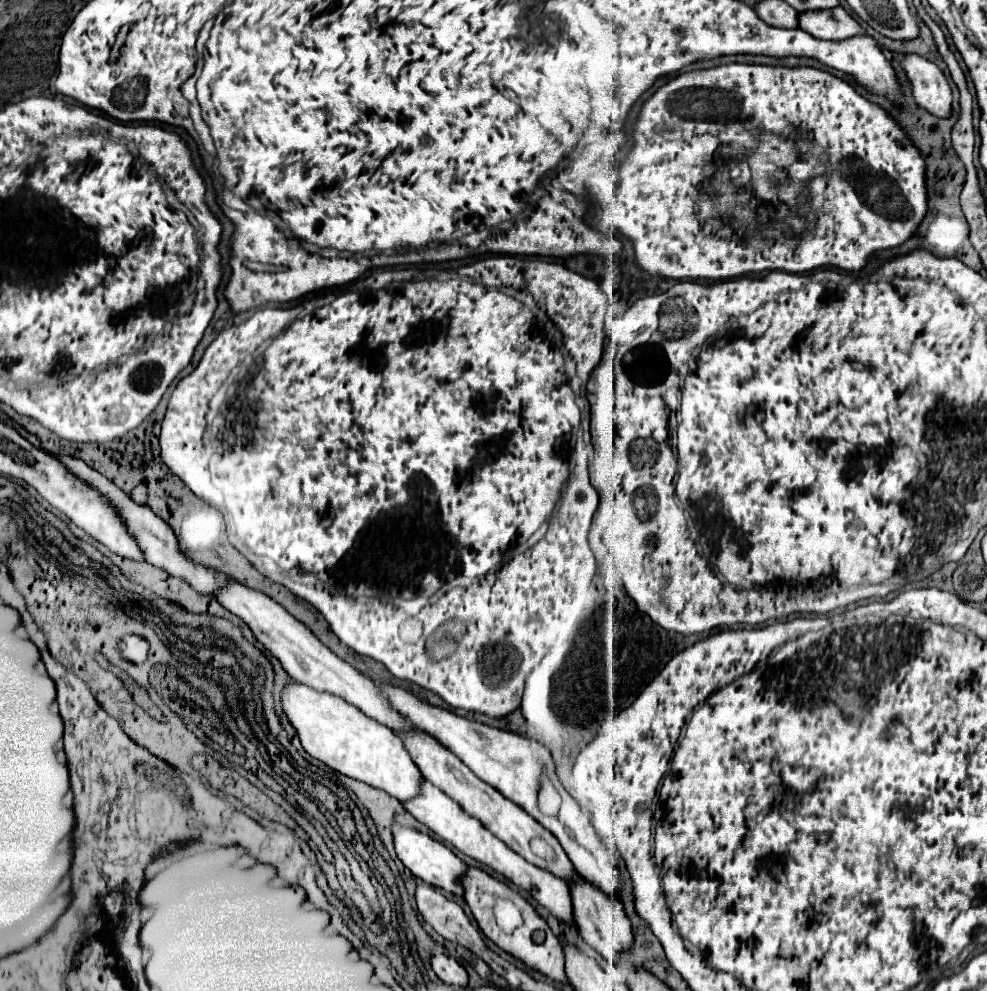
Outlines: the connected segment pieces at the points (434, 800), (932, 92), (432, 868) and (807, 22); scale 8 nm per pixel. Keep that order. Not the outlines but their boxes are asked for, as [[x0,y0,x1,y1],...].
[[404,780,574,926],[904,56,952,118],[394,826,468,896],[800,6,866,42]]

